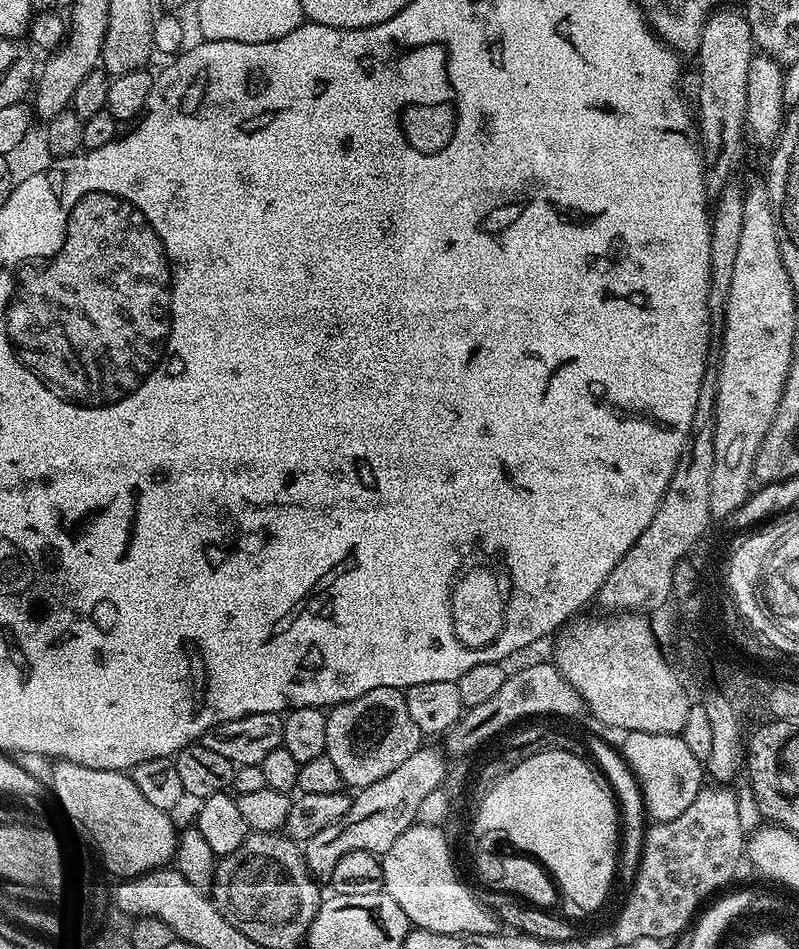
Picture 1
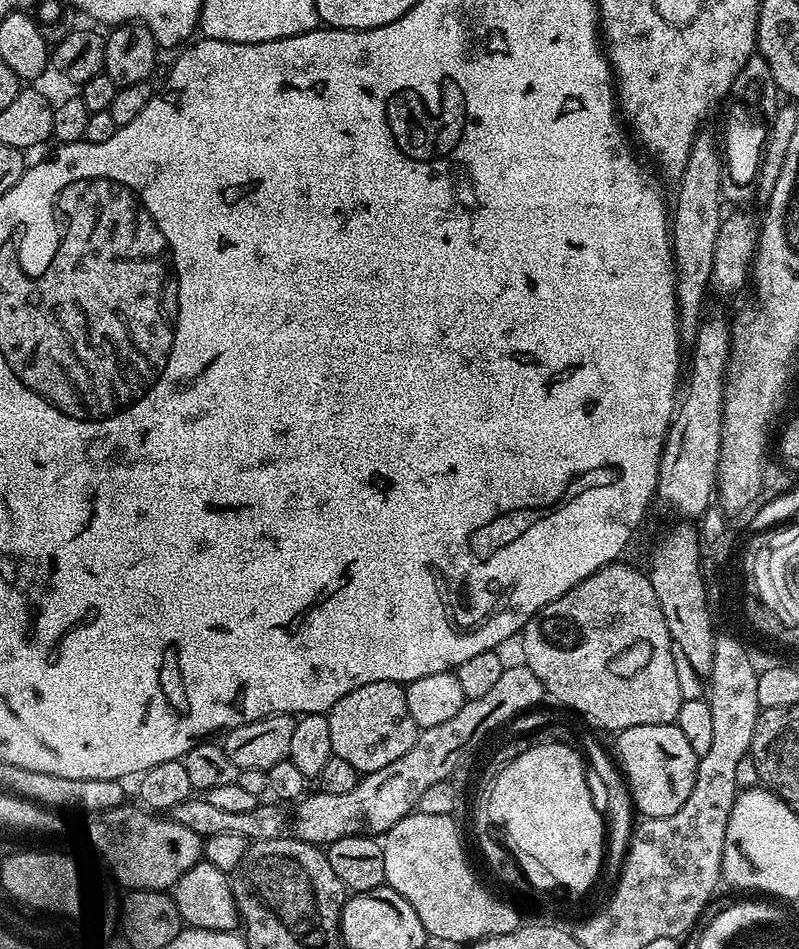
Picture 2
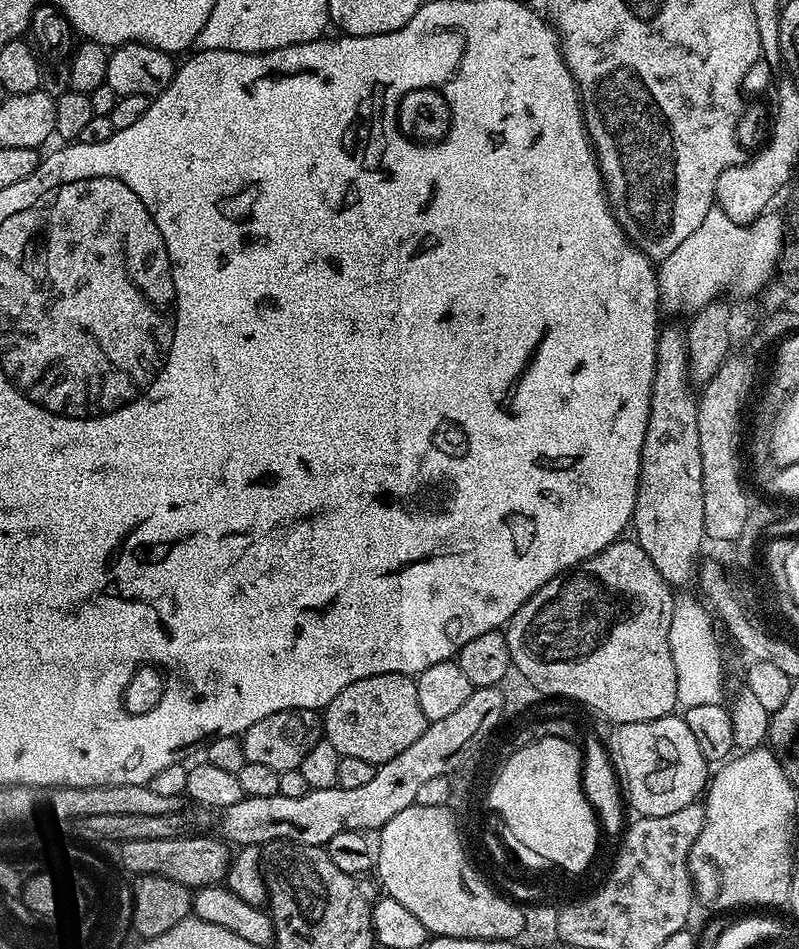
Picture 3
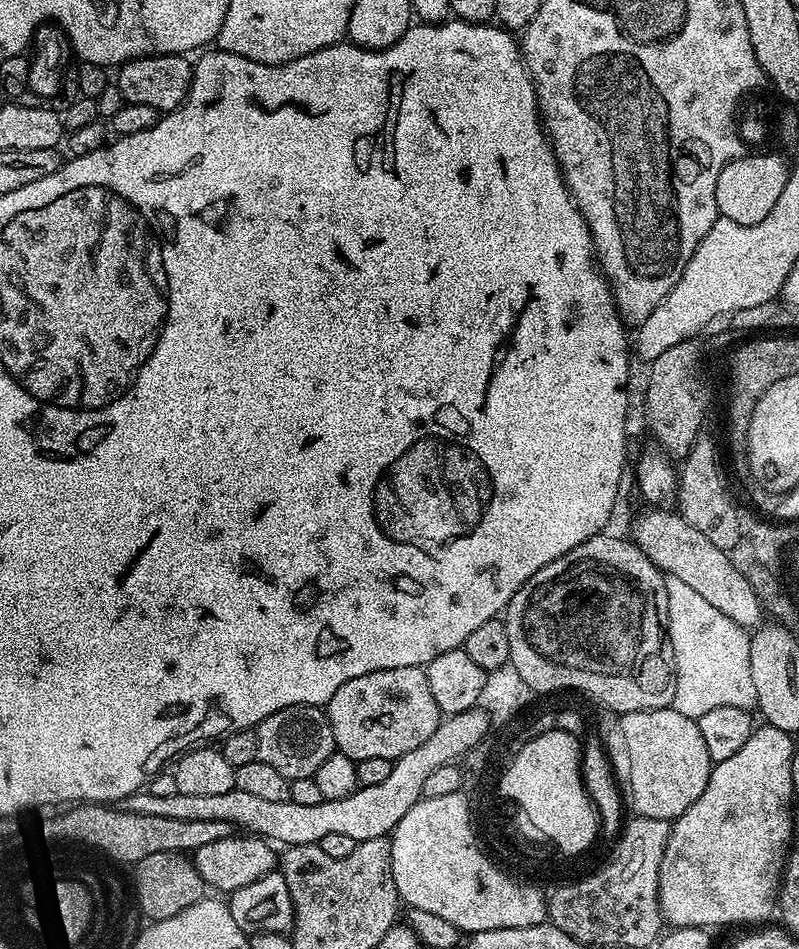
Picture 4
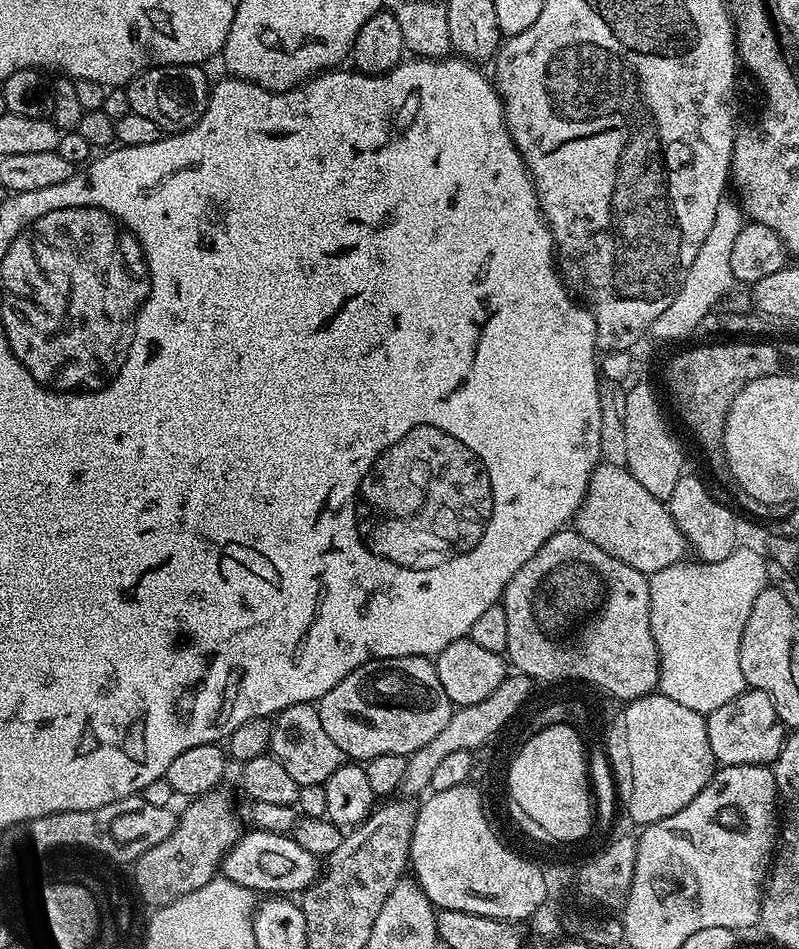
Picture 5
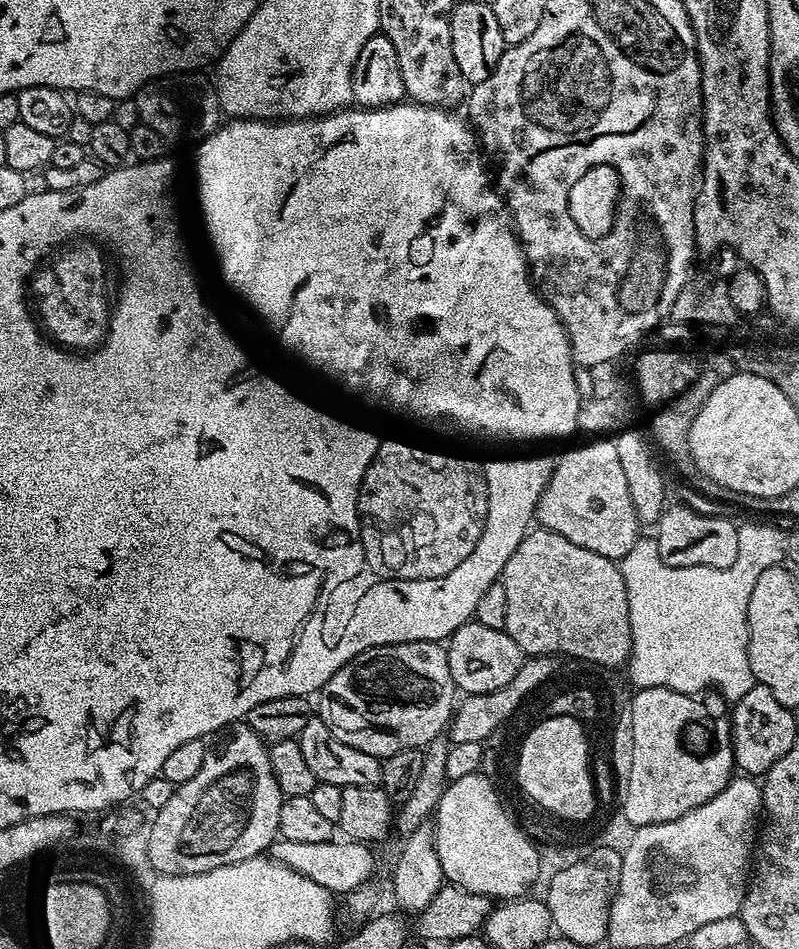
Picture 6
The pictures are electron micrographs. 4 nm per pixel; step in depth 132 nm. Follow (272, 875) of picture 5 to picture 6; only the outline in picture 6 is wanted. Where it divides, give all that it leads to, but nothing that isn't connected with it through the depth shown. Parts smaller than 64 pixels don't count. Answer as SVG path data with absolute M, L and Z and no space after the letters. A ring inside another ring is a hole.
M333 838L326 842L290 842L277 839L270 849L271 859L284 864L290 870L318 882L327 892L347 894L365 887L376 868L376 860L367 843L347 838Z

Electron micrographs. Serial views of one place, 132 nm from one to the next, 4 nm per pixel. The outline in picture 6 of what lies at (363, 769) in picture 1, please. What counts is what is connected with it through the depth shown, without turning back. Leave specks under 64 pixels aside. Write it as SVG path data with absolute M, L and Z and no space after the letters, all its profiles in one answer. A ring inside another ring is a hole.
M419 640L378 646L358 654L325 682L318 699L318 718L338 742L346 742L362 754L383 758L411 748L423 750L431 740L445 735L456 711L458 689L450 674L447 647L434 640Z

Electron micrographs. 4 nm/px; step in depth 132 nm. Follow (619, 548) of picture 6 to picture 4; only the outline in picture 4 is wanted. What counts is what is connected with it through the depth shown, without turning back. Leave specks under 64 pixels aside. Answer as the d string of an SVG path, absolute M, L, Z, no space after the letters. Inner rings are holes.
M652 506L644 511L648 512L642 513L636 520L634 543L644 551L646 558L650 558L650 562L654 562L661 572L682 578L690 590L702 594L702 598L706 598L710 606L722 610L726 618L738 622L745 630L755 629L762 620L761 604L737 561L725 549L714 546L706 534L694 530L694 526L690 526L690 522L686 522L679 511L665 510L660 506Z

